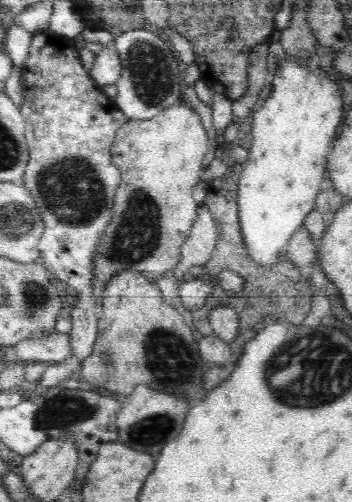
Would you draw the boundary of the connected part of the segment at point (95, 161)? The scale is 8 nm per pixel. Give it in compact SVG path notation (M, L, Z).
M49 29L32 35L28 58L21 69L21 81L24 99L20 109L26 122L25 137L29 149L28 166L22 178L25 182L23 186L32 193L44 221L44 232L37 244L41 254L39 261L45 265L53 279L61 279L74 288L79 298L79 303L71 309L73 327L68 334L74 356L47 365L40 380L40 388L43 390L45 386L54 387L72 375L78 375L78 370L82 369L83 363L94 351L98 320L102 315L102 285L98 285L99 280L94 278L93 258L99 236L110 222L113 200L121 183L121 172L114 166L111 149L118 130L130 118L120 112L115 101L106 97L97 82L86 73L74 48L74 39L54 34Z

